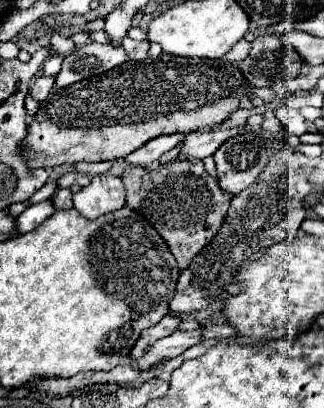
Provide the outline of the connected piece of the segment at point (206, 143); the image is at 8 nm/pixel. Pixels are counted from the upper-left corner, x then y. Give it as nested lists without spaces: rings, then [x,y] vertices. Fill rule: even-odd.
[[[237,127],[237,129],[219,129],[219,131],[195,131],[195,133],[187,133],[185,139],[181,141],[181,153],[179,157],[187,157],[187,159],[205,159],[209,155],[213,155],[223,141],[227,141],[229,137],[237,135],[237,133],[245,133],[249,131],[247,127]]]

